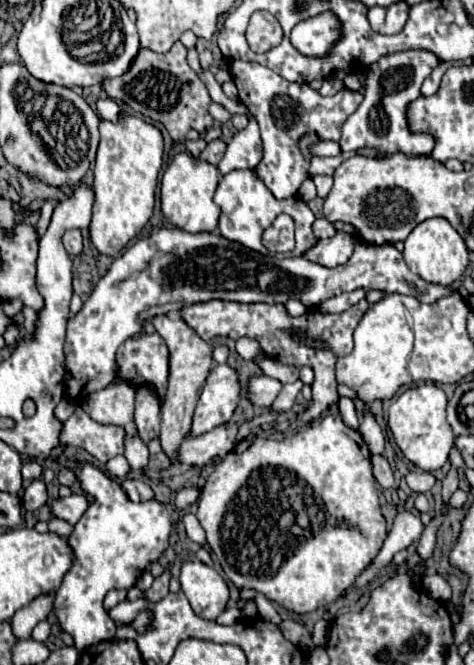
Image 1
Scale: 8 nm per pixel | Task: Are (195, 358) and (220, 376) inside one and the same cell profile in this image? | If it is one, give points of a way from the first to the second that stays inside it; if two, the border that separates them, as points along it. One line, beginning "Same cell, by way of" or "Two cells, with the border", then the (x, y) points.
Two cells, with the border (189, 437), (196, 406), (200, 399), (200, 392), (214, 365)

